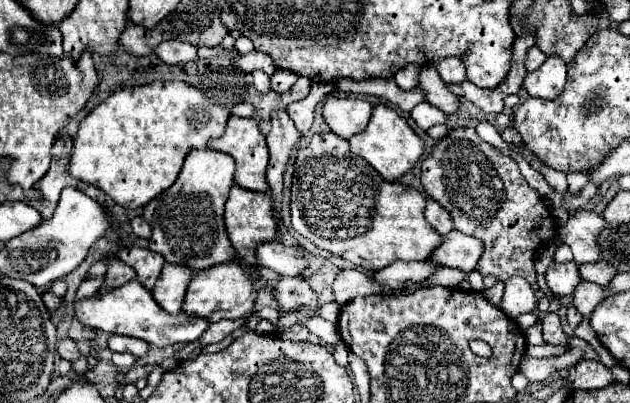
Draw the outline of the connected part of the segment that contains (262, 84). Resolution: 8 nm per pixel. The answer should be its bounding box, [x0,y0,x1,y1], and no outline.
[253,71,271,93]

